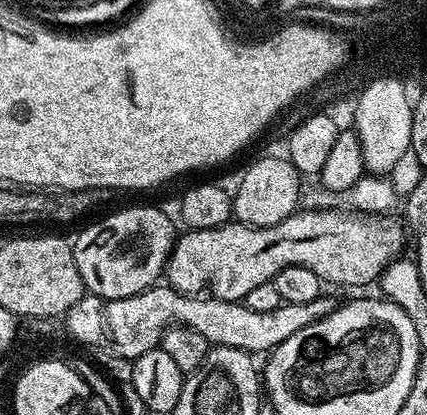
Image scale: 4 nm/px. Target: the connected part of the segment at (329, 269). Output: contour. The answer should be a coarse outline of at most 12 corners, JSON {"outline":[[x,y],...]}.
{"outline":[[304,210],[185,230],[164,277],[240,302],[283,268],[365,286],[402,257],[393,216]]}

